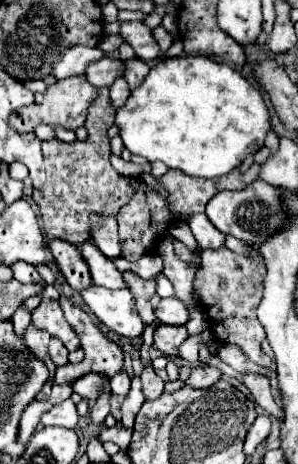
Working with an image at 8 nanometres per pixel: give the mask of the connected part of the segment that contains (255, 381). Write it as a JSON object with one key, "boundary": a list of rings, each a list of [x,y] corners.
{"boundary":[[[243,374],[243,382],[251,390],[255,402],[265,412],[269,412],[271,416],[281,420],[281,408],[273,402],[273,394],[271,394],[271,388],[269,388],[269,378],[261,376],[261,374]]]}

